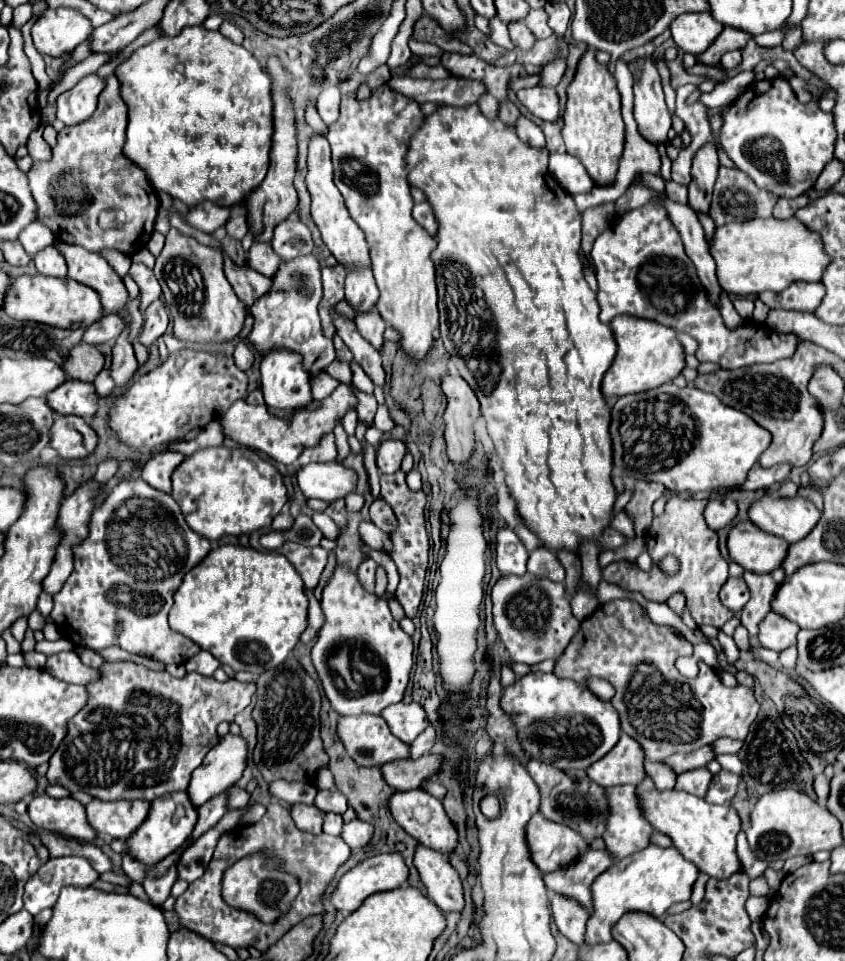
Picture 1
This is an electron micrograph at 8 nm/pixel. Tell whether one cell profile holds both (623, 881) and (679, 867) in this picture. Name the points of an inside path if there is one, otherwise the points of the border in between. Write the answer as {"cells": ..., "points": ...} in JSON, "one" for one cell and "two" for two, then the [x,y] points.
{"cells":"one","points":[[624,878],[661,860]]}

